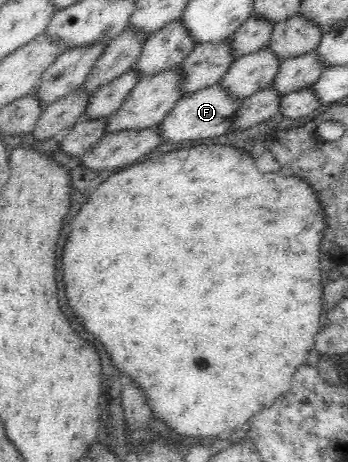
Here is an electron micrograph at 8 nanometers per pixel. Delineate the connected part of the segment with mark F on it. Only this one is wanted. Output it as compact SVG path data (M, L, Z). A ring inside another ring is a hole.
M218 84L209 89L182 96L168 112L168 115L159 123L159 138L162 144L172 144L176 147L186 143L186 141L196 144L201 139L224 135L231 126L240 104L240 99L231 99Z

